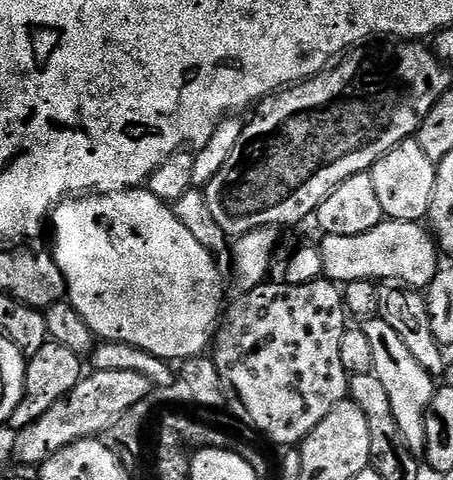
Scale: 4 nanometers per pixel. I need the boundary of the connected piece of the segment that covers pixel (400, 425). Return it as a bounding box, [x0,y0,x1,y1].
[361,317,437,452]

